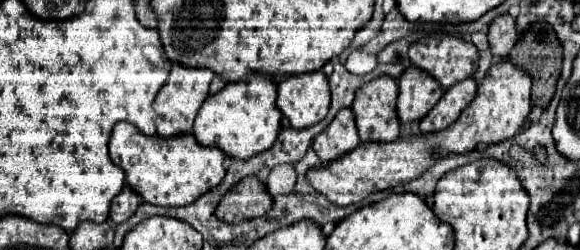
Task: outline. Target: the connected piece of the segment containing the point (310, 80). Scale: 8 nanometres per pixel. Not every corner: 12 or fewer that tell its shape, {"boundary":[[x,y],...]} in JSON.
{"boundary":[[322,71],[278,83],[278,109],[292,127],[322,121],[330,85]]}

